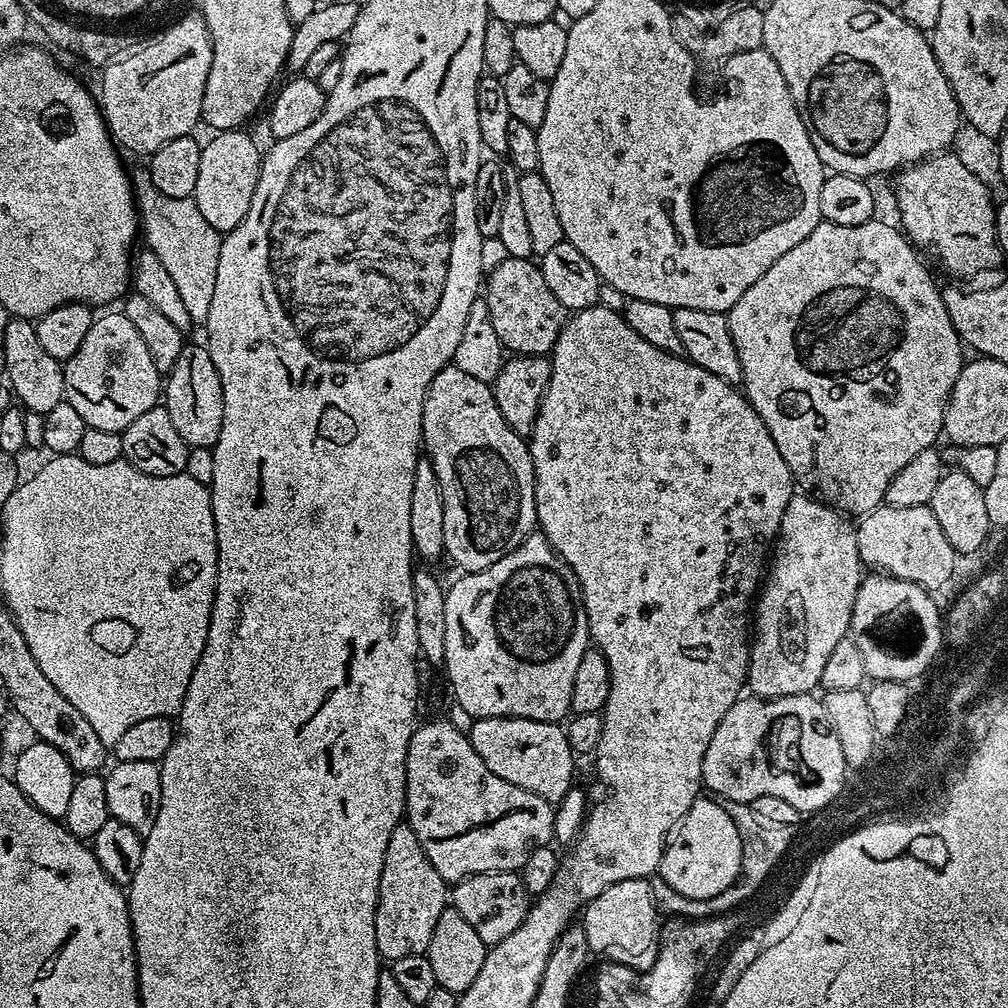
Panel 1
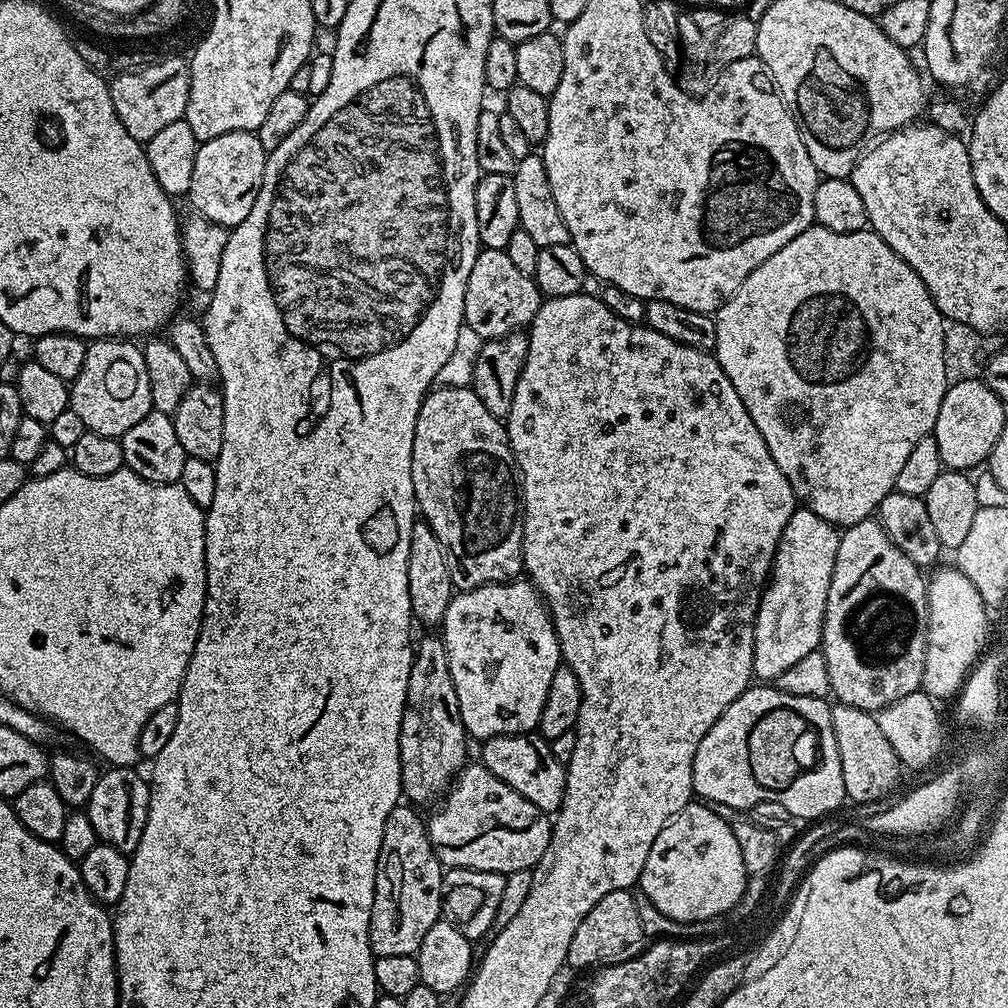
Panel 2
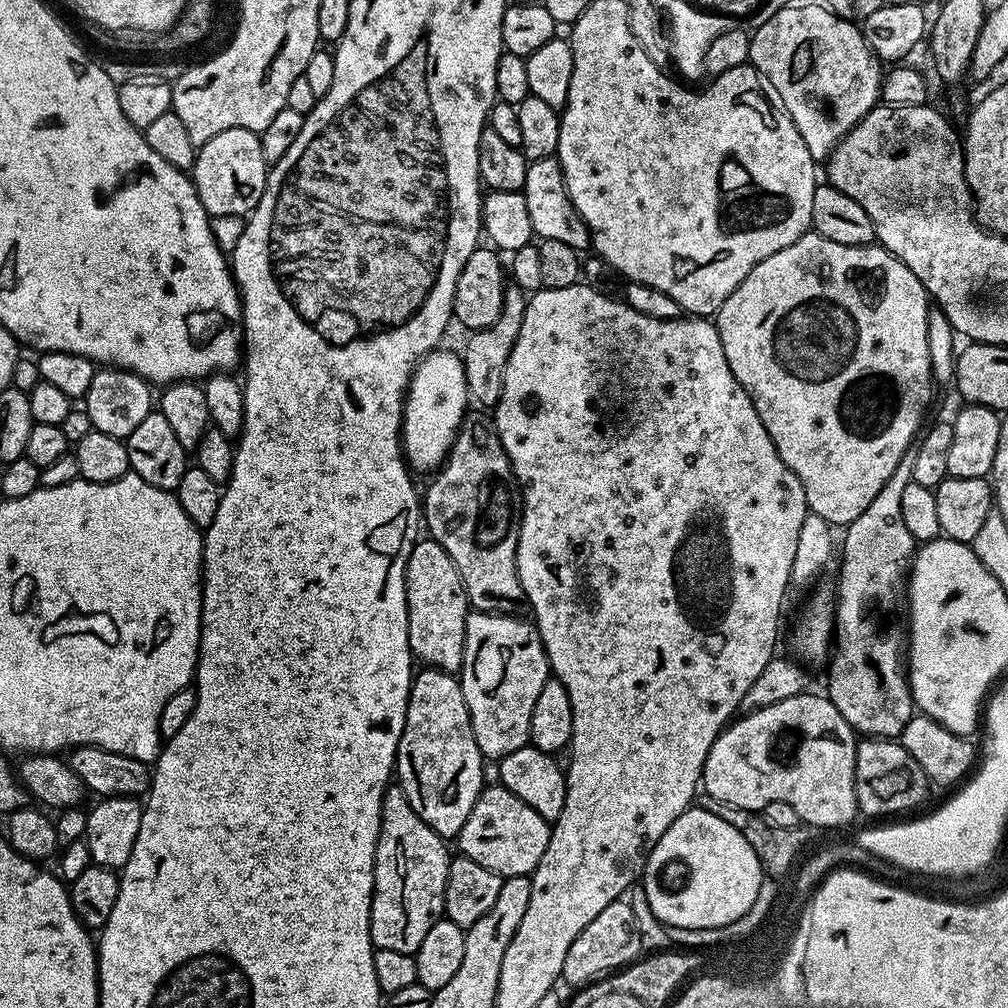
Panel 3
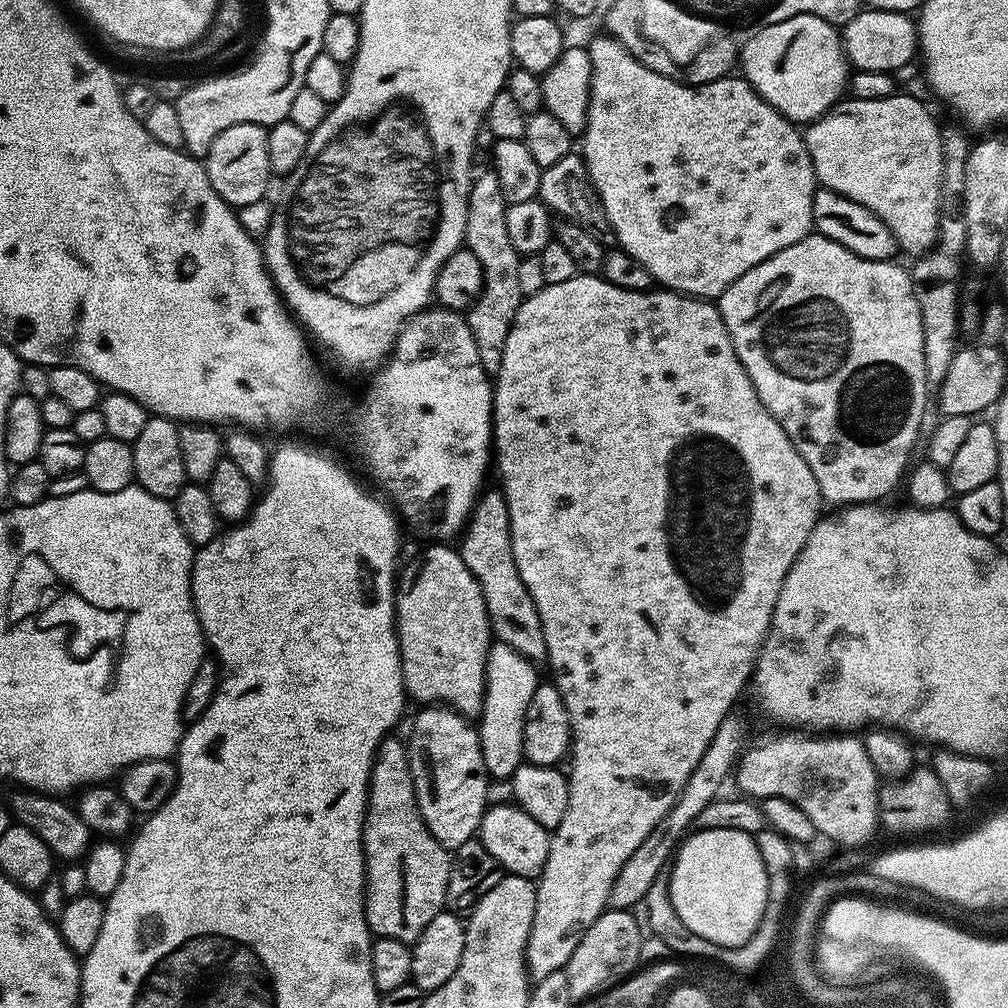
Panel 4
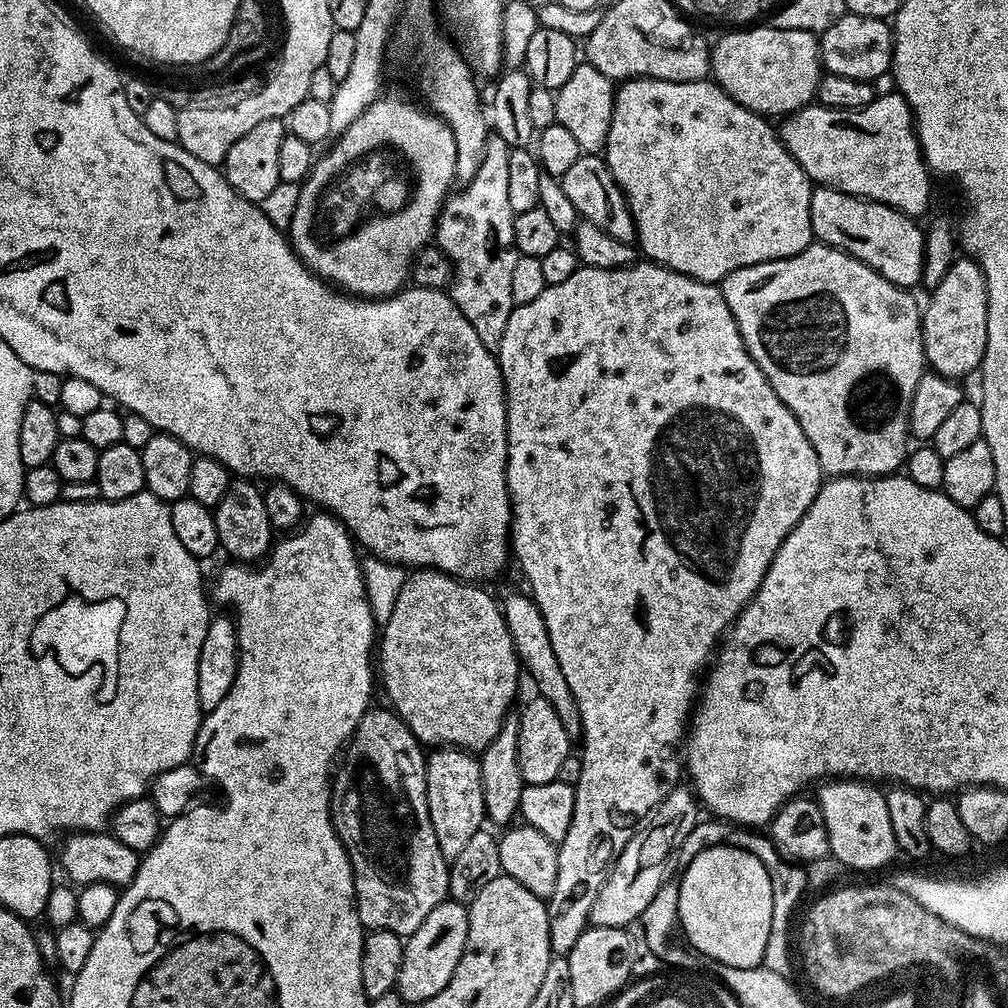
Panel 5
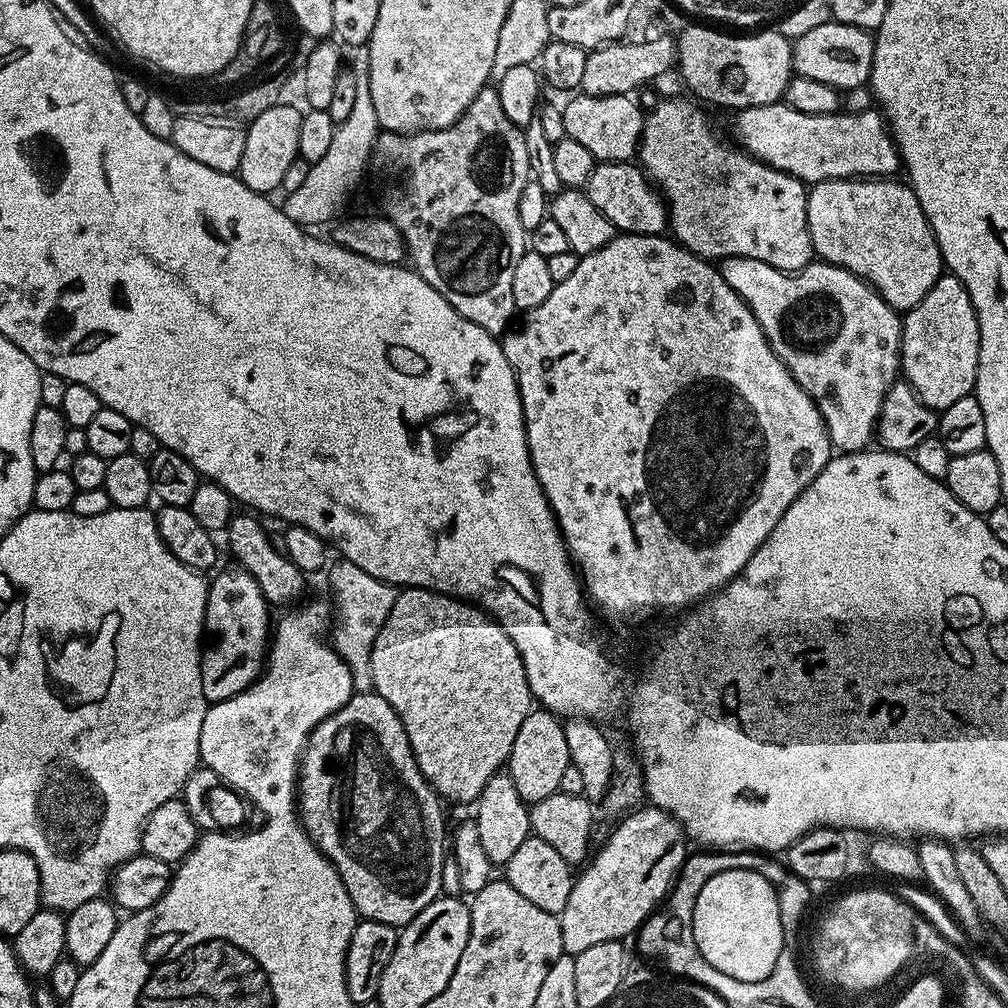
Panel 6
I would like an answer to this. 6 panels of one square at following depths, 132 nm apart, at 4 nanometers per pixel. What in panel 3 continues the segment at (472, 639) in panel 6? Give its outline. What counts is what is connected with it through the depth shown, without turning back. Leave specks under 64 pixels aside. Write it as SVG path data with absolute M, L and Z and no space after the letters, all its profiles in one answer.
M431 538L417 539L404 571L408 603L408 641L413 657L444 672L459 673L464 661L466 618L470 611L462 578L444 547Z

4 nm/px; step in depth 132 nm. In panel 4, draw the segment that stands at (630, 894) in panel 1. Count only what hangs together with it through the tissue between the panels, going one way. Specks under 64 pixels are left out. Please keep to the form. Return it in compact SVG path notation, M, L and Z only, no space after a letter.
M622 908L605 910L579 937L574 954L570 954L568 963L562 969L566 974L566 986L570 986L572 1001L587 1002L637 971L641 963L642 929L631 911Z

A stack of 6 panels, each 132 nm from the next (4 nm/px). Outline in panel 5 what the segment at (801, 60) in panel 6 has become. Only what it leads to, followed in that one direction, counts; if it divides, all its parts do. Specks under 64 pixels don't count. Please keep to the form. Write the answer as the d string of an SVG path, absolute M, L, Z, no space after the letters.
M846 14L824 32L819 33L820 62L825 73L842 74L842 78L872 81L892 67L893 25L888 20Z

